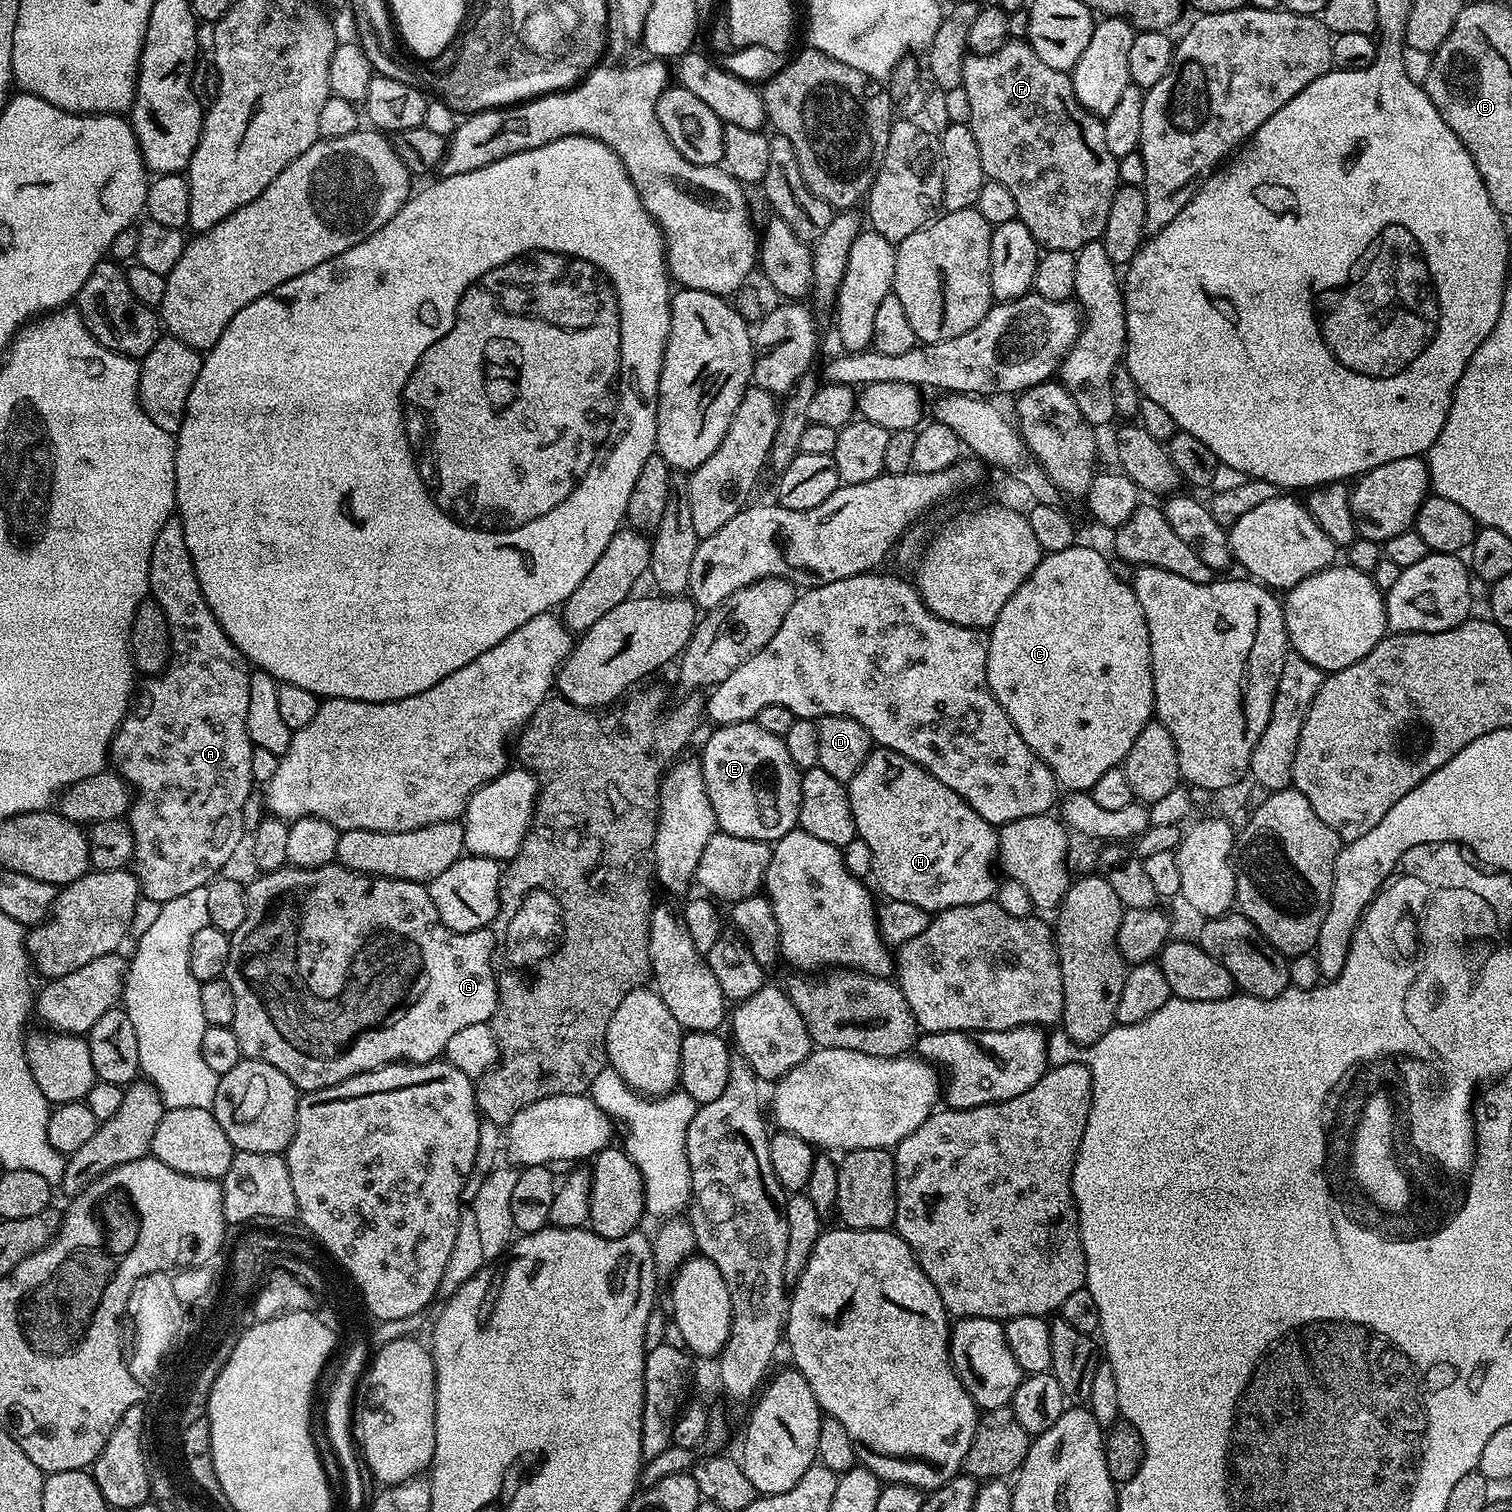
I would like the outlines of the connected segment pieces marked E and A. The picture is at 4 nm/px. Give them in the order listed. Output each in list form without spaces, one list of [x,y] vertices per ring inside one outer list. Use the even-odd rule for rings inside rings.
[[[751,720],[722,724],[711,729],[704,744],[704,781],[714,806],[716,827],[734,838],[775,842],[800,822],[801,773],[790,762],[781,737],[762,730]]]
[[[173,518],[166,522],[166,526],[162,526],[162,530],[158,530],[158,534],[154,538],[154,546],[152,547],[152,553],[150,554],[150,574],[148,575],[148,587],[150,589],[151,599],[155,600],[156,604],[162,610],[162,614],[166,614],[166,622],[168,623],[168,647],[171,652],[170,659],[168,661],[168,667],[160,673],[159,676],[149,676],[143,682],[144,685],[139,685],[138,695],[135,697],[134,703],[131,705],[130,711],[124,720],[120,724],[120,729],[114,734],[112,743],[110,745],[110,764],[114,769],[116,775],[122,777],[123,780],[128,784],[129,789],[134,793],[130,800],[130,807],[126,813],[126,819],[128,826],[132,831],[132,837],[134,838],[134,850],[132,851],[132,859],[130,861],[130,871],[132,875],[135,876],[142,896],[146,899],[154,899],[160,904],[164,904],[172,898],[177,898],[181,894],[188,893],[189,890],[194,890],[195,888],[205,887],[209,882],[217,879],[225,871],[224,868],[228,864],[228,859],[236,852],[236,847],[239,846],[243,840],[246,840],[246,833],[244,827],[242,826],[242,806],[246,806],[246,798],[249,794],[254,791],[254,781],[251,776],[251,754],[253,750],[250,738],[246,734],[246,710],[250,707],[250,665],[247,660],[244,659],[244,655],[237,650],[234,646],[234,642],[230,642],[228,635],[222,630],[222,626],[214,618],[214,614],[210,610],[210,606],[206,602],[206,598],[202,594],[202,590],[198,586],[198,574],[194,570],[194,562],[190,558],[190,554],[186,550],[186,538],[184,537],[184,531],[182,530],[182,522],[178,518]]]

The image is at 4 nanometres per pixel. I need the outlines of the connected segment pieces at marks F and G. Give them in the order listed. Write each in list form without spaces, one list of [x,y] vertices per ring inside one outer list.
[[[1012,38],[1007,44],[994,50],[994,54],[965,56],[962,66],[962,86],[966,90],[966,98],[970,98],[968,124],[974,134],[974,142],[978,142],[978,158],[982,158],[982,170],[985,177],[994,182],[1002,182],[1002,186],[1006,186],[1006,190],[1010,190],[1010,194],[1014,197],[1016,215],[1026,226],[1026,230],[1030,230],[1030,234],[1034,234],[1037,245],[1049,252],[1066,250],[1077,253],[1082,246],[1100,240],[1106,230],[1106,214],[1110,214],[1110,202],[1121,185],[1120,162],[1117,156],[1110,154],[1110,146],[1106,146],[1104,120],[1087,112],[1078,102],[1078,98],[1074,94],[1071,75],[1068,72],[1059,72],[1046,66],[1046,62],[1042,62],[1042,58],[1038,58],[1038,54],[1034,54],[1031,44],[1020,38]]]
[[[336,863],[318,868],[293,868],[285,866],[278,871],[263,873],[246,888],[247,910],[245,921],[230,934],[230,958],[224,971],[230,990],[234,990],[234,1022],[231,1030],[238,1038],[241,1057],[261,1060],[286,1074],[301,1092],[317,1092],[348,1080],[363,1072],[383,1068],[385,1064],[407,1062],[425,1064],[444,1056],[446,1046],[458,1030],[466,1026],[488,1024],[496,1014],[500,997],[496,991],[494,957],[497,955],[496,934],[491,927],[473,932],[452,932],[438,918],[434,902],[427,887],[418,882],[388,880],[384,876],[363,876]]]

